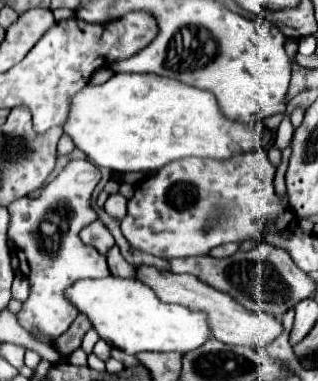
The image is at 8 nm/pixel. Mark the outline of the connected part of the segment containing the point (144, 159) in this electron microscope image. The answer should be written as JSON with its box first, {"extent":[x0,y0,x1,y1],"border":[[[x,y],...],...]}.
{"extent":[63,74,271,172],"border":[[[113,74],[105,84],[85,84],[77,94],[71,96],[69,116],[63,126],[65,134],[71,136],[73,144],[81,148],[87,158],[99,166],[109,168],[111,172],[153,172],[165,164],[199,156],[213,160],[227,160],[241,152],[251,152],[255,148],[265,148],[271,140],[271,132],[257,128],[255,124],[231,122],[221,116],[217,100],[211,92],[187,86],[179,80],[157,76],[157,74]]]}

